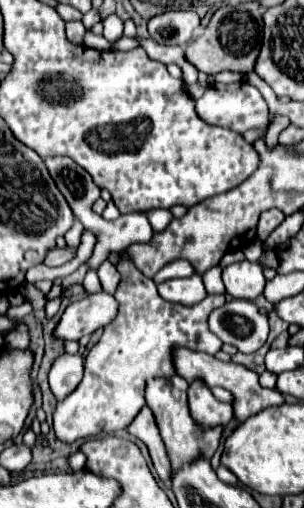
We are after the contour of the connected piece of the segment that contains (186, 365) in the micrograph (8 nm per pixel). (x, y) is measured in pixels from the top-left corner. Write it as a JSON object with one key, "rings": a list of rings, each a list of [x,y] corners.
{"rings":[[[178,346],[174,348],[172,352],[172,360],[174,360],[174,368],[176,368],[176,374],[180,374],[188,384],[192,384],[194,380],[204,380],[210,388],[212,386],[222,386],[226,390],[230,390],[234,394],[234,414],[238,420],[246,420],[248,416],[254,416],[256,412],[262,412],[264,408],[270,408],[270,406],[280,406],[284,402],[284,396],[278,392],[278,390],[268,390],[258,384],[258,374],[254,370],[248,370],[246,366],[242,364],[234,364],[234,362],[222,362],[206,352],[194,352],[190,348],[184,348],[184,346]]]}

